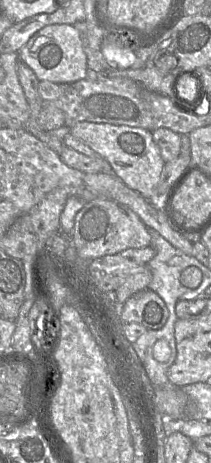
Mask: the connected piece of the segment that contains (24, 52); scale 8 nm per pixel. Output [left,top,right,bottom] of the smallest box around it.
[18,24,88,83]

